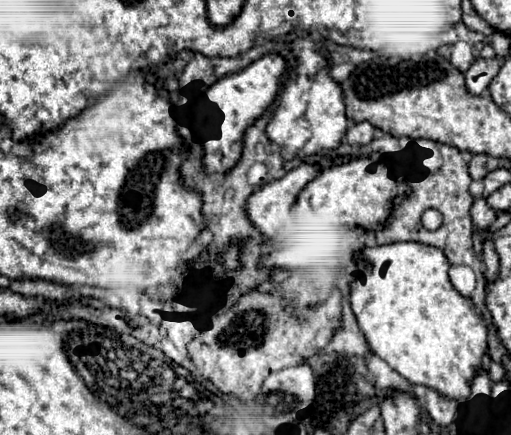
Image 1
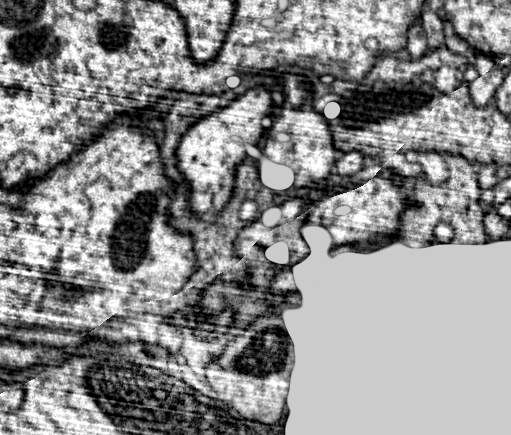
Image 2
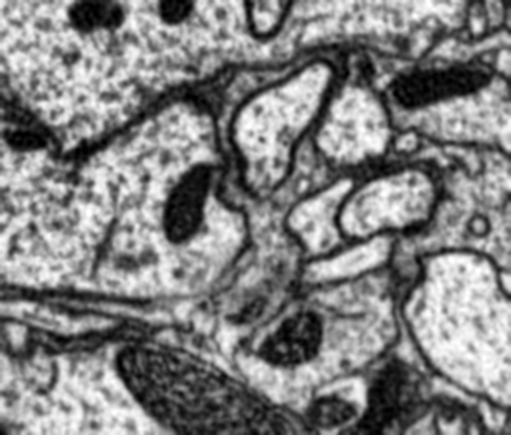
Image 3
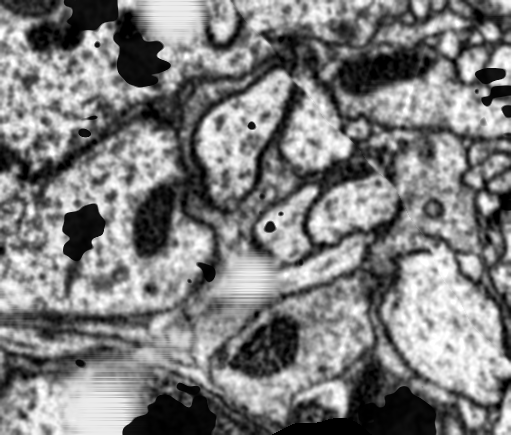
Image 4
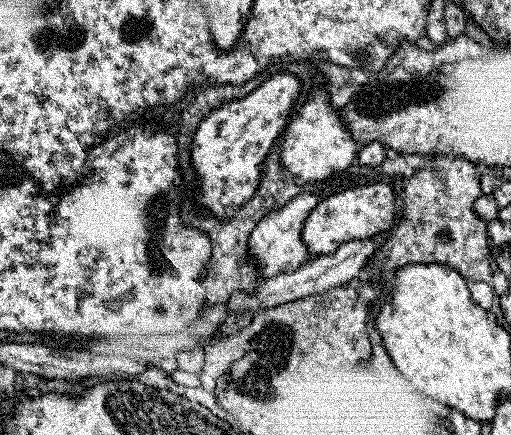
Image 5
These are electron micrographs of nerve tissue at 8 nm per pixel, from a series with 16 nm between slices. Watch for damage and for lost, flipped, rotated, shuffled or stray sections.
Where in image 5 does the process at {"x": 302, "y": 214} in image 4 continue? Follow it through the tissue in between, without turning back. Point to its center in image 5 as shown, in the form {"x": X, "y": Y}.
{"x": 277, "y": 244}

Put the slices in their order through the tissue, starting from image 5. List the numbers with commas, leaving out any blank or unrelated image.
5, 4, 3, 2, 1

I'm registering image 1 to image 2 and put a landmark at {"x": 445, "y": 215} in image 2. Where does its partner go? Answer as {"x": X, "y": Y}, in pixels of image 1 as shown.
{"x": 434, "y": 202}

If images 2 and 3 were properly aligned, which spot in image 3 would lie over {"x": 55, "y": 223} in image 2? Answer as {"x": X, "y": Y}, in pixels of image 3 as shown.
{"x": 110, "y": 192}

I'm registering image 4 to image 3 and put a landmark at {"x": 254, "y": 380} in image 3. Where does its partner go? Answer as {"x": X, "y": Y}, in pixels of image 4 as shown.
{"x": 232, "y": 391}

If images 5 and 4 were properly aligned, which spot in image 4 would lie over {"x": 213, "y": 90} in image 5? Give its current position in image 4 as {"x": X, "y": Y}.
{"x": 212, "y": 84}

